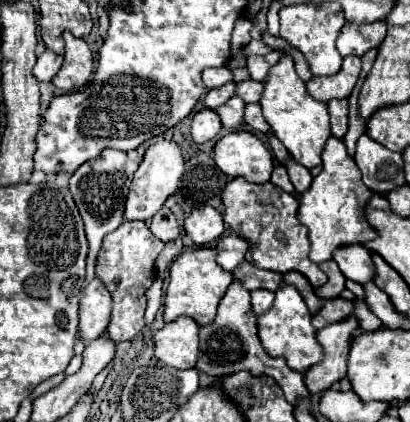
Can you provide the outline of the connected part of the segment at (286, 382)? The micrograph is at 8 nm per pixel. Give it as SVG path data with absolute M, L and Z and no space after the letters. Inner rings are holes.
M233 280L233 284L227 288L217 316L213 320L213 324L209 326L201 326L201 354L199 354L199 362L197 368L207 372L209 376L221 376L221 374L231 374L231 372L239 372L239 370L249 370L251 374L259 376L271 376L285 392L285 398L295 406L299 398L309 398L309 392L303 384L303 374L293 372L285 360L281 358L273 358L265 352L265 348L261 346L261 340L257 336L257 316L249 304L249 292L239 284L239 280Z

